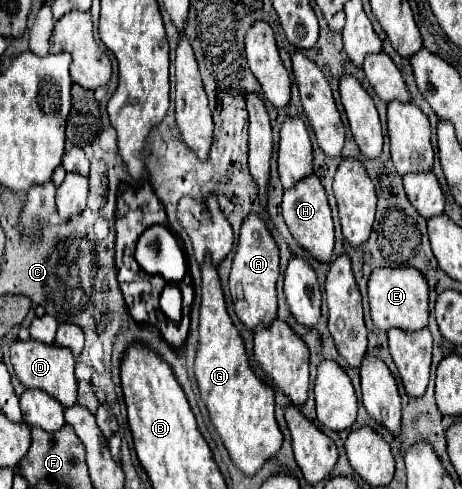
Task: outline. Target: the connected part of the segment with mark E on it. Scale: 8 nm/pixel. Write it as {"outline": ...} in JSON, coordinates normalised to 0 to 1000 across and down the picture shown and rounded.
{"outline":[[[816,548],[807,552],[799,581],[799,626],[803,626],[803,654],[825,675],[838,679],[846,671],[898,679],[924,667],[929,650],[929,589],[924,573],[907,552],[894,548]]]}

